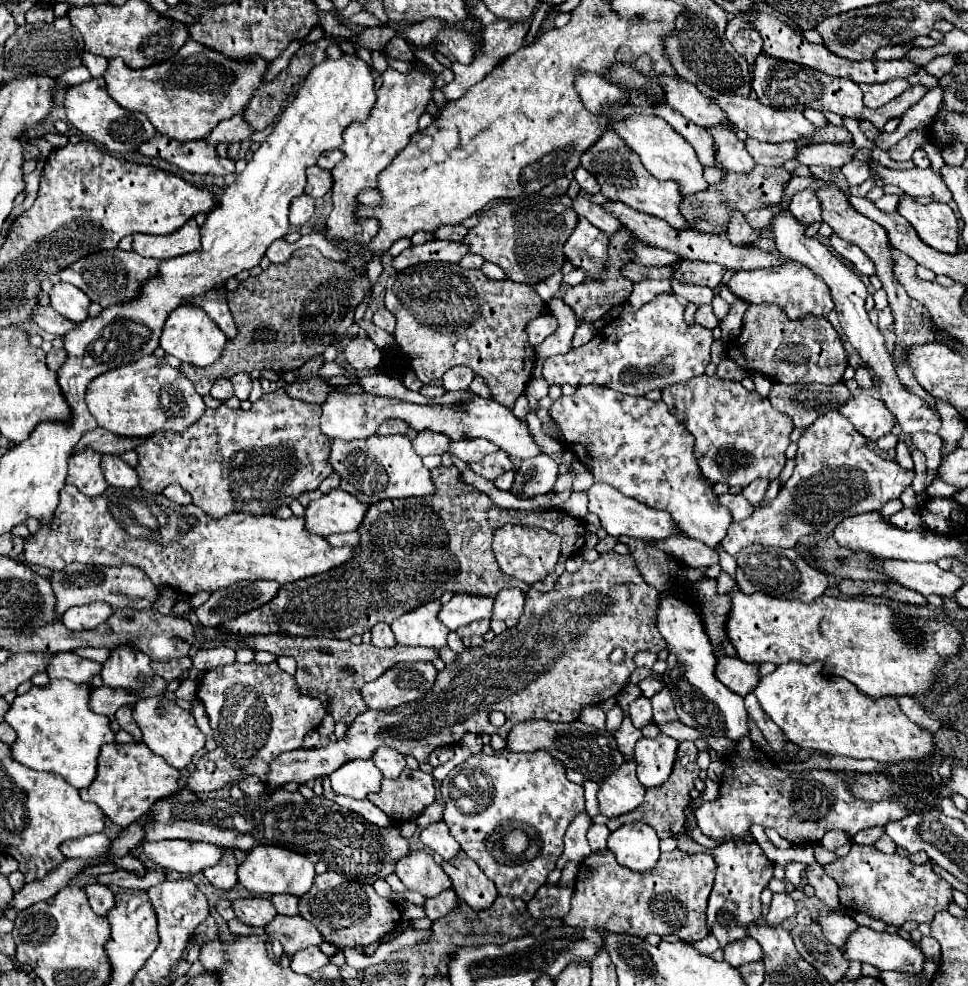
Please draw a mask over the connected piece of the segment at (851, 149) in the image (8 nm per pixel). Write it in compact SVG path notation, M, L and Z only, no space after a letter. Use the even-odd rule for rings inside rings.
M815 143L797 149L797 161L807 167L825 167L839 171L853 155L857 147L853 143Z

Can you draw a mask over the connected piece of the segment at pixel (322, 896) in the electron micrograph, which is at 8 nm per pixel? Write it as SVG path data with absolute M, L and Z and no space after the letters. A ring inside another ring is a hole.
M327 871L317 875L313 887L299 897L299 915L305 917L323 939L335 945L339 951L355 945L371 945L387 933L393 933L399 927L401 911L389 899L377 895L377 891L359 881L347 881L343 875Z

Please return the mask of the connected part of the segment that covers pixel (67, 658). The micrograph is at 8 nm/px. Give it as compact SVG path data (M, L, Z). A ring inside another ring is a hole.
M67 651L67 653L55 653L55 657L47 663L47 675L51 679L69 679L73 683L91 683L93 675L101 671L99 663L85 661L79 655Z

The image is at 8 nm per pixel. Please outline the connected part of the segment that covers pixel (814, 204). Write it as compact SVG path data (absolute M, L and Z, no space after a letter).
M803 189L793 195L789 203L789 211L801 225L813 225L821 223L821 203L815 193L815 189Z

